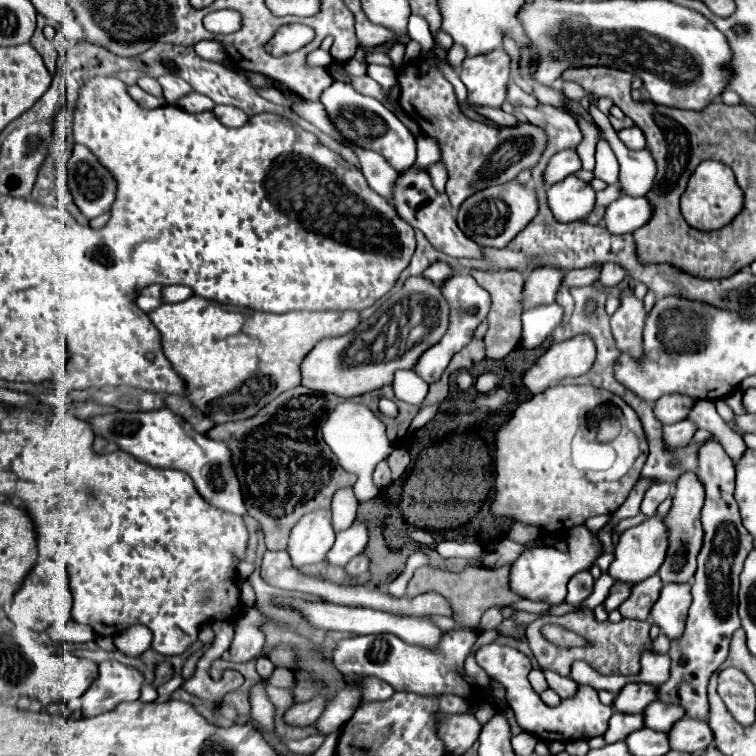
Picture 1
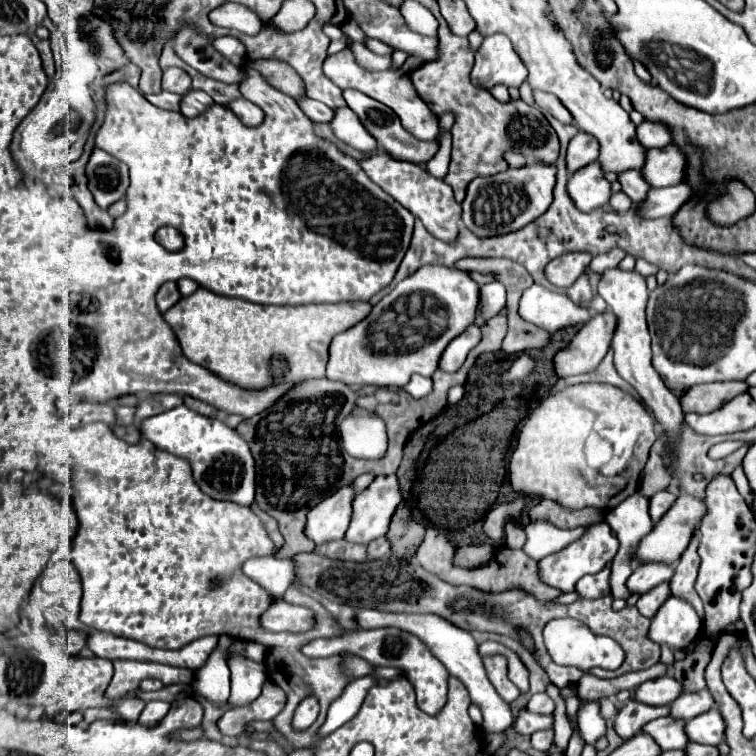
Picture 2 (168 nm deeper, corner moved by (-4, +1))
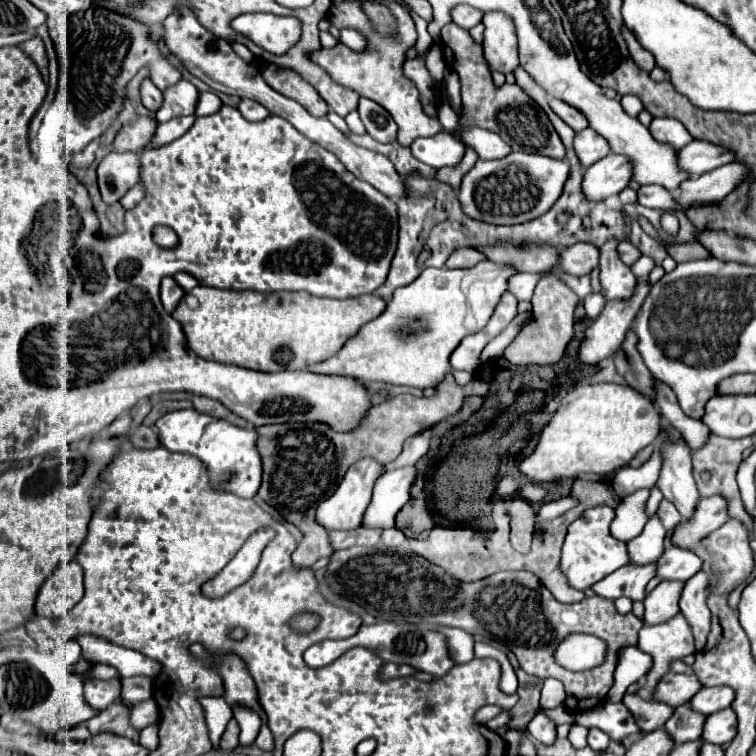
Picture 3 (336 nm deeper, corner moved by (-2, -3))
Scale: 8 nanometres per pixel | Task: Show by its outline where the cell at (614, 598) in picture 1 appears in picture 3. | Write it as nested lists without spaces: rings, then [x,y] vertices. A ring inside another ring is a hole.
[[[668,548],[656,562],[656,578],[684,582],[702,568],[702,560],[694,552],[682,548]]]

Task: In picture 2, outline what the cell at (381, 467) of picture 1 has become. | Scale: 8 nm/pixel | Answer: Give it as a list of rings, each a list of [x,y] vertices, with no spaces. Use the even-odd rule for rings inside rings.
[[[396,474],[376,476],[376,480],[356,496],[354,514],[346,532],[348,542],[368,544],[388,532],[390,518],[402,502],[402,488]]]

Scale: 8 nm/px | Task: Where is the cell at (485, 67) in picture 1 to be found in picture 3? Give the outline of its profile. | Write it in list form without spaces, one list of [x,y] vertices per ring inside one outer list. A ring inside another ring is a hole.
[[[484,14],[484,58],[490,72],[510,74],[518,68],[518,46],[514,24],[504,14]]]

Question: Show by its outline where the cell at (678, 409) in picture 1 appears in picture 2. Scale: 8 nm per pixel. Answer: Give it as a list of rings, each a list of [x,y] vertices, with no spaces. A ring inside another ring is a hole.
[[[732,380],[732,382],[712,382],[712,384],[700,384],[692,386],[682,398],[682,410],[708,414],[718,410],[722,404],[732,400],[738,394],[744,394],[750,386],[744,380]]]

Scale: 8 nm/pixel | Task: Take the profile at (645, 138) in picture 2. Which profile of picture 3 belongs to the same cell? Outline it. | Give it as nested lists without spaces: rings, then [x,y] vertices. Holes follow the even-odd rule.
[[[654,118],[648,130],[656,142],[670,144],[672,148],[682,148],[692,140],[688,130],[682,126],[682,122],[674,118]]]

